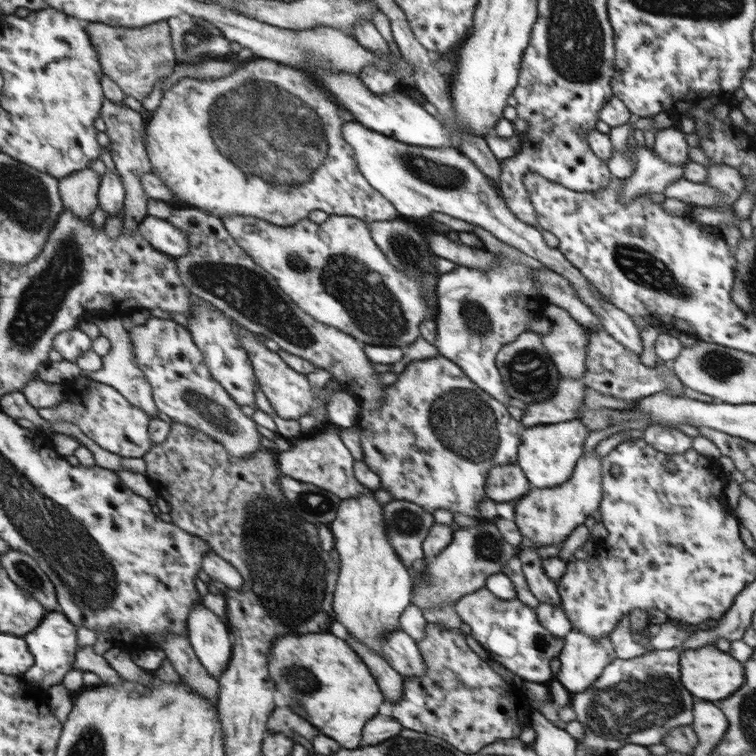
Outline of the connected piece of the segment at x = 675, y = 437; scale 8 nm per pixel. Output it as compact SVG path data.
M655 423L643 431L643 440L667 455L677 455L692 449L692 438L676 428Z

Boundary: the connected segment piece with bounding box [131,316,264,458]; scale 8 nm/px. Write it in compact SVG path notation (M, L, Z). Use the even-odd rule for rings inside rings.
M152 316L146 324L136 326L131 335L136 347L136 360L154 385L155 401L162 413L176 423L188 424L210 434L239 458L251 457L264 449L256 420L242 412L238 401L214 376L205 353L183 319Z

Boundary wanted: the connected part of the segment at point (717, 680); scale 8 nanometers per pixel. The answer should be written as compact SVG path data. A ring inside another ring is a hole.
M715 644L702 646L697 649L686 649L679 656L682 685L693 696L702 701L717 702L728 699L734 692L740 690L746 683L744 668L730 654L720 651Z

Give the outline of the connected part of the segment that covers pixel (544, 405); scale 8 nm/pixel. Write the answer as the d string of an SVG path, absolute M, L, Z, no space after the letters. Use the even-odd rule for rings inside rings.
M559 376L554 395L548 400L528 405L520 424L528 429L576 419L574 413L584 397L585 387L580 378Z

